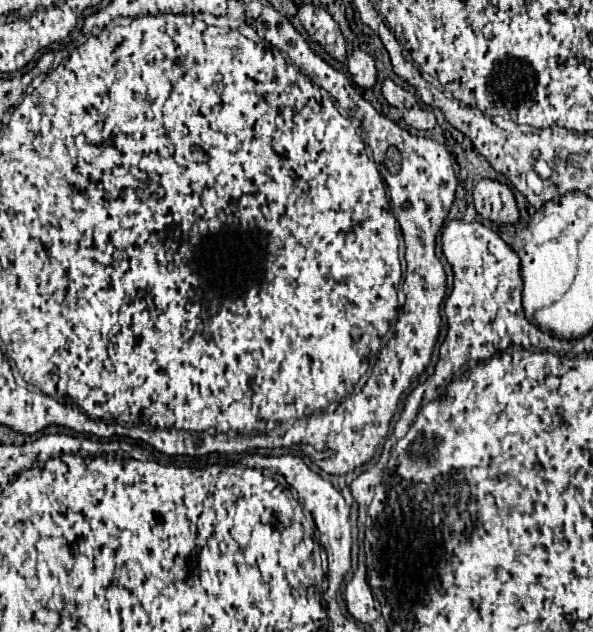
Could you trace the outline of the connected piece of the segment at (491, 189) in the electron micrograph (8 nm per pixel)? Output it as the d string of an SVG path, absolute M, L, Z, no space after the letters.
M481 180L475 186L475 208L477 212L495 224L515 224L519 210L509 186L495 180Z

